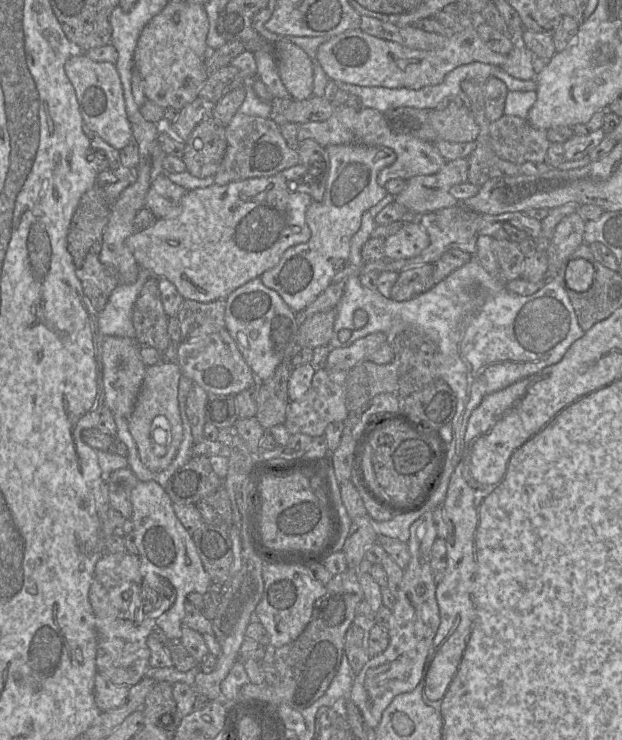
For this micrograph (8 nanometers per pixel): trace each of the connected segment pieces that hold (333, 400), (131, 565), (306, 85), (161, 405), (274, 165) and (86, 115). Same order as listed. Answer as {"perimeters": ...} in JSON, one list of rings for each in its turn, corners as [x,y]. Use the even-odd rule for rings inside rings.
{"perimeters":[[[[320,369],[315,372],[308,391],[298,400],[290,401],[286,411],[285,427],[290,435],[306,434],[312,437],[324,435],[331,422],[344,422],[349,415],[346,407],[346,377],[348,371]]],[[[126,552],[107,553],[101,559],[99,559],[95,564],[93,579],[89,589],[89,602],[91,604],[91,607],[95,616],[95,628],[97,633],[97,648],[96,648],[95,664],[96,664],[97,672],[100,674],[103,674],[113,684],[117,686],[131,687],[139,683],[145,677],[146,672],[148,671],[149,668],[151,668],[149,665],[150,650],[147,646],[147,638],[150,635],[152,629],[156,626],[157,618],[160,617],[164,612],[166,612],[175,601],[176,593],[175,593],[174,587],[167,580],[161,577],[158,577],[159,581],[154,580],[151,584],[147,584],[147,582],[143,580],[143,577],[145,577],[148,573],[153,573],[153,572],[151,570],[147,570],[146,564],[140,564],[140,558],[138,555],[128,554]],[[125,591],[130,592],[130,596],[138,595],[138,598],[141,598],[141,594],[142,594],[143,609],[141,614],[137,614],[136,621],[133,621],[133,607],[129,605],[128,601],[124,601],[124,599],[122,598],[122,593]]],[[[283,38],[274,43],[274,57],[281,81],[296,101],[313,95],[313,66],[310,58],[299,46]]],[[[162,361],[146,367],[133,412],[128,418],[128,428],[137,445],[140,460],[152,472],[166,469],[182,442],[183,427],[177,399],[181,376],[178,363]]],[[[236,112],[231,122],[226,126],[225,135],[227,148],[222,163],[214,177],[217,185],[248,178],[270,177],[300,164],[297,149],[288,146],[283,138],[279,125],[270,118],[250,116]]],[[[79,53],[72,55],[66,61],[65,72],[75,89],[84,124],[115,149],[121,150],[127,146],[133,135],[116,65],[96,62],[84,53]]]]}

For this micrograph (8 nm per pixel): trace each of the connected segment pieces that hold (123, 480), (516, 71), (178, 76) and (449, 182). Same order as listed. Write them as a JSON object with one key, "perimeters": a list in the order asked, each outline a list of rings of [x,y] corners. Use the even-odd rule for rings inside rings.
{"perimeters":[[[[129,467],[114,470],[105,482],[110,507],[121,513],[125,519],[132,516],[131,492],[138,482],[137,476]]],[[[514,41],[514,47],[506,55],[506,61],[501,68],[514,78],[535,80],[535,77],[545,67],[546,62],[546,60],[523,46],[520,41]]],[[[169,2],[143,28],[133,57],[133,68],[143,80],[147,100],[181,110],[194,101],[210,75],[205,67],[209,19],[204,5]]],[[[467,159],[447,161],[436,174],[408,179],[395,200],[419,215],[454,207],[460,202],[450,194],[450,189],[468,181],[468,169]]]]}

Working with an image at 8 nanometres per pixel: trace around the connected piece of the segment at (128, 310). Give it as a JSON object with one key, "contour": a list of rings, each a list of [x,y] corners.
{"contour":[[[140,268],[137,279],[131,284],[119,284],[110,294],[104,309],[98,313],[98,330],[102,336],[135,338],[132,324],[134,303],[152,273]]]}

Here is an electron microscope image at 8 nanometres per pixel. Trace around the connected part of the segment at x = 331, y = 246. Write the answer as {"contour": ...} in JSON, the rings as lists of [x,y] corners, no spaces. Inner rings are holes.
{"contour":[[[331,145],[325,149],[330,163],[324,198],[321,202],[313,201],[307,208],[305,216],[311,230],[310,240],[288,248],[278,265],[260,276],[263,284],[276,291],[295,313],[302,312],[311,304],[327,288],[333,277],[348,264],[351,240],[361,226],[363,214],[388,194],[378,183],[379,173],[392,165],[397,158],[392,149],[383,146]]]}

